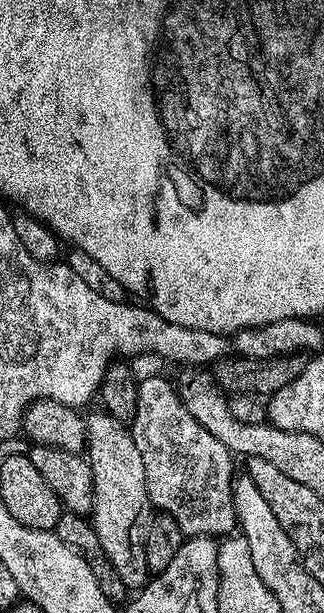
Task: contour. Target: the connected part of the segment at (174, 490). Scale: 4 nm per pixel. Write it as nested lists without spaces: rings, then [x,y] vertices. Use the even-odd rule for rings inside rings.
[[[164,375],[155,378],[147,378],[140,381],[137,386],[137,409],[135,410],[135,418],[131,421],[131,431],[135,438],[135,446],[139,446],[139,454],[143,458],[143,474],[147,482],[147,494],[149,495],[150,505],[157,512],[166,512],[171,518],[175,518],[175,522],[179,522],[181,531],[186,537],[191,536],[212,536],[214,538],[225,538],[230,535],[238,527],[237,510],[233,501],[233,483],[235,481],[235,471],[233,472],[234,453],[227,450],[227,446],[223,446],[223,442],[219,442],[219,438],[215,438],[215,434],[211,434],[211,430],[207,430],[199,424],[191,414],[191,410],[187,410],[187,406],[183,406],[180,396],[172,379],[165,380]]]

